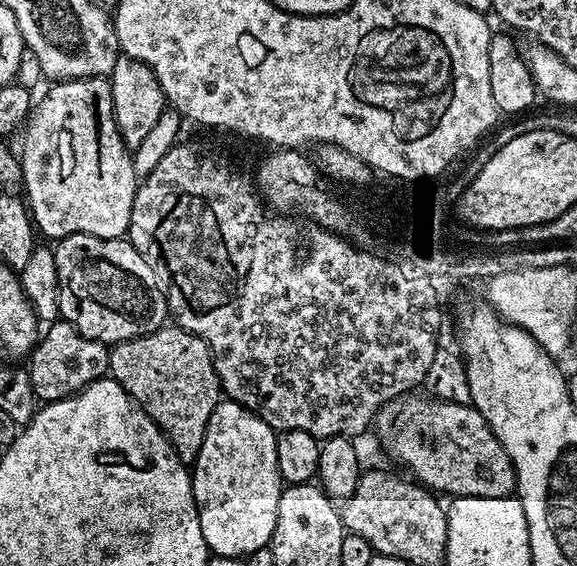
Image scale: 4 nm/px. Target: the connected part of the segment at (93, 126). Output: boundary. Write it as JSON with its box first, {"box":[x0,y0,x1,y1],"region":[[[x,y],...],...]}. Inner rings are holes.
{"box":[18,78,138,240],"region":[[[73,78],[71,80],[60,80],[48,90],[48,95],[44,99],[37,101],[33,105],[32,113],[28,116],[28,121],[23,127],[24,147],[18,150],[18,159],[21,166],[21,176],[23,178],[23,193],[26,195],[27,207],[31,213],[31,219],[35,229],[40,230],[48,240],[59,240],[71,234],[93,234],[99,238],[122,238],[129,233],[132,224],[132,205],[136,199],[136,188],[138,179],[132,167],[133,155],[126,149],[123,140],[120,138],[119,128],[116,126],[115,114],[112,111],[111,88],[108,78]]]}

